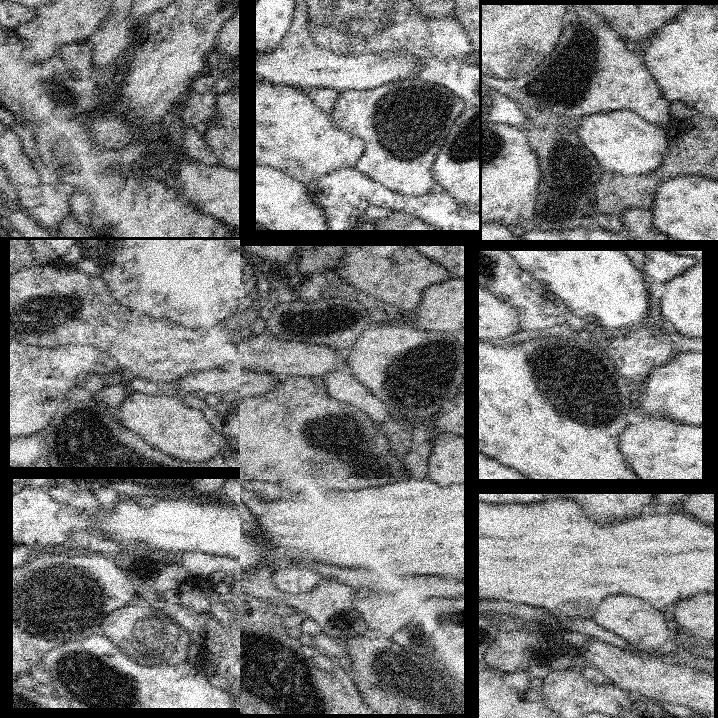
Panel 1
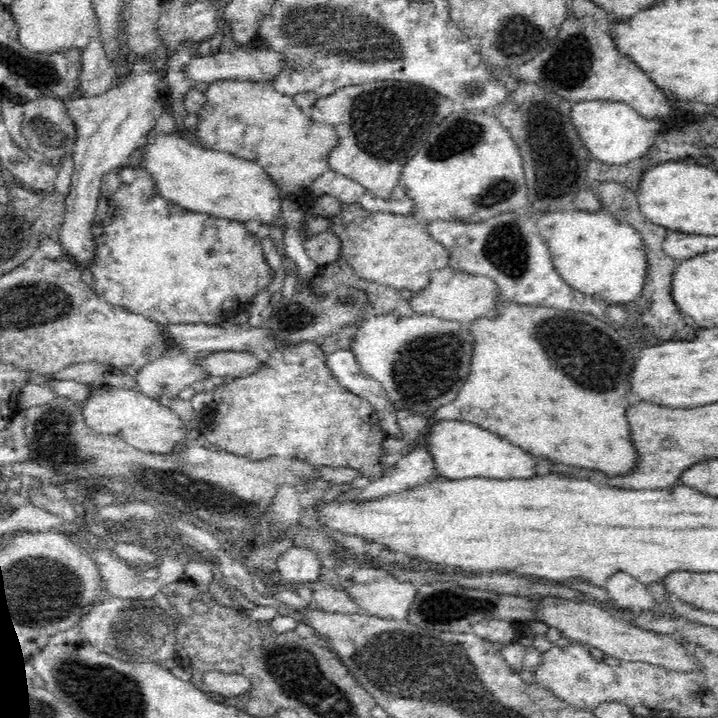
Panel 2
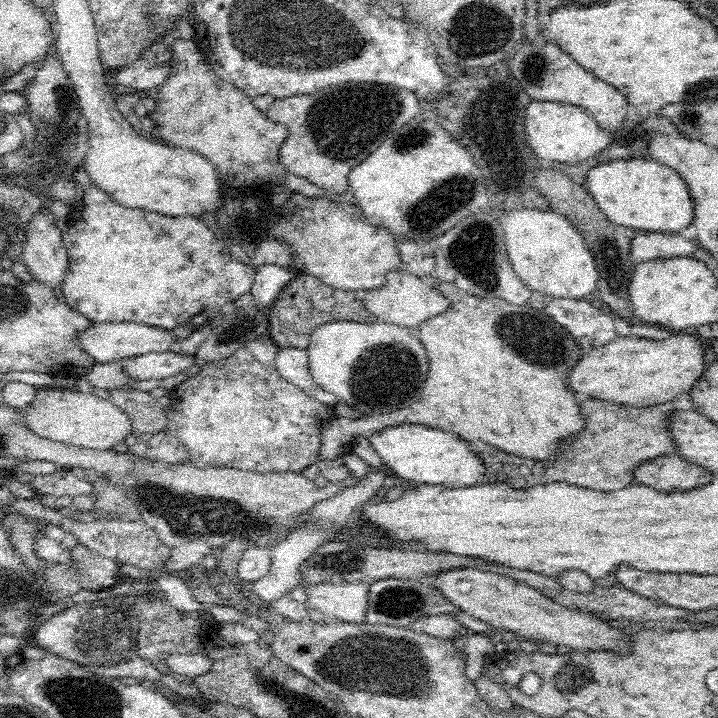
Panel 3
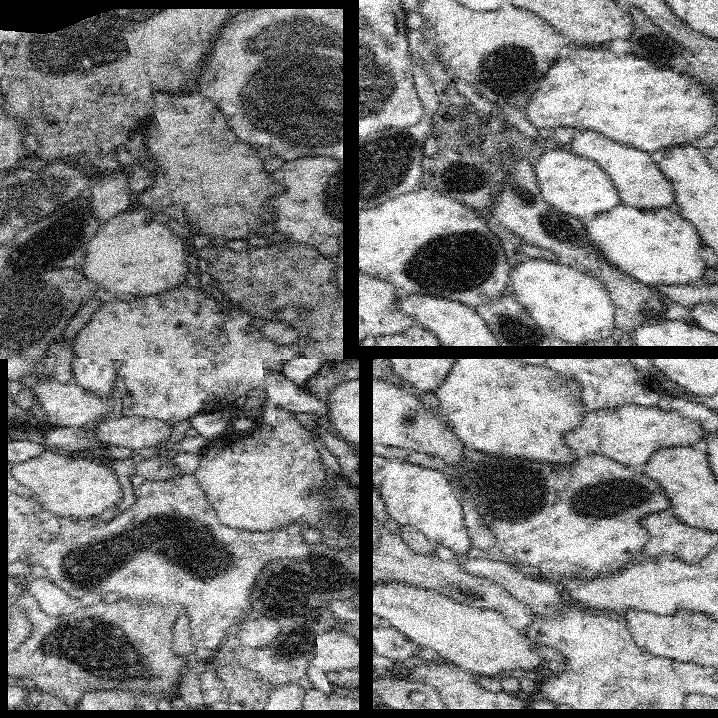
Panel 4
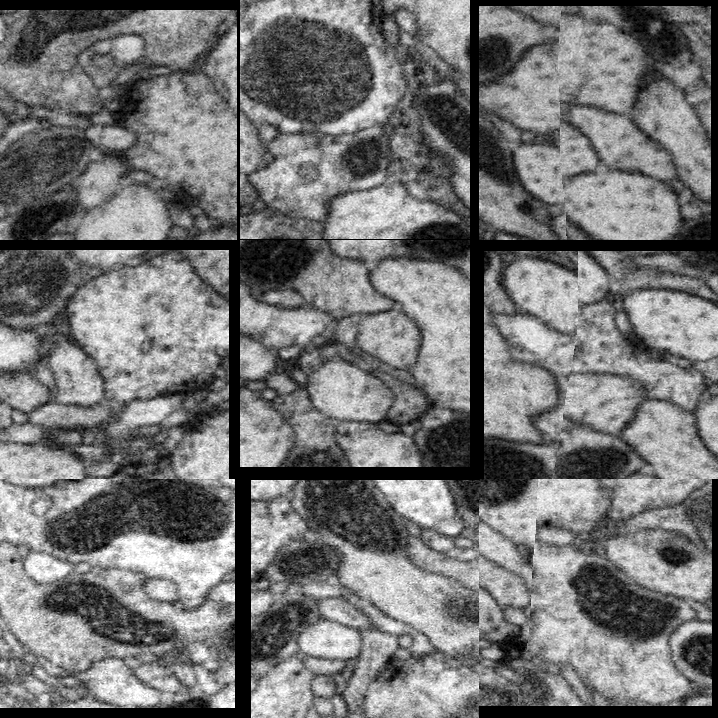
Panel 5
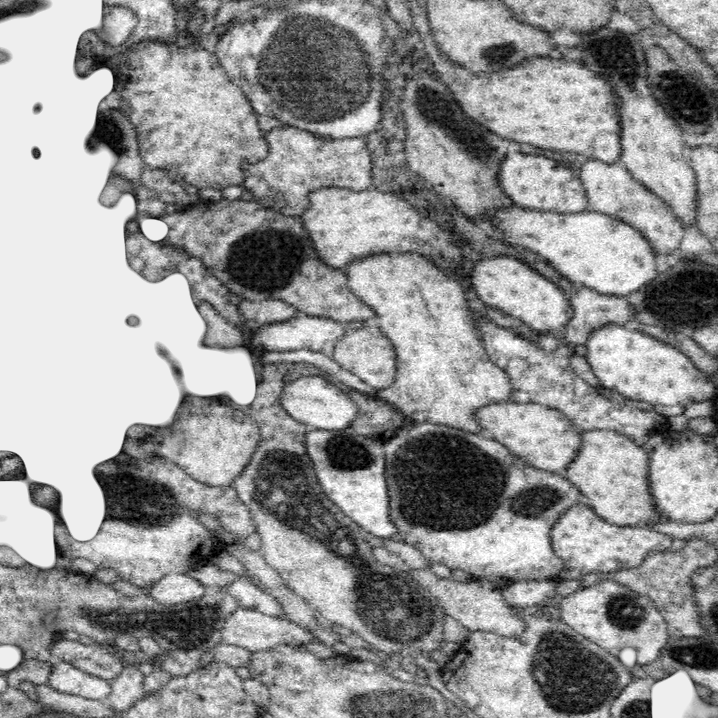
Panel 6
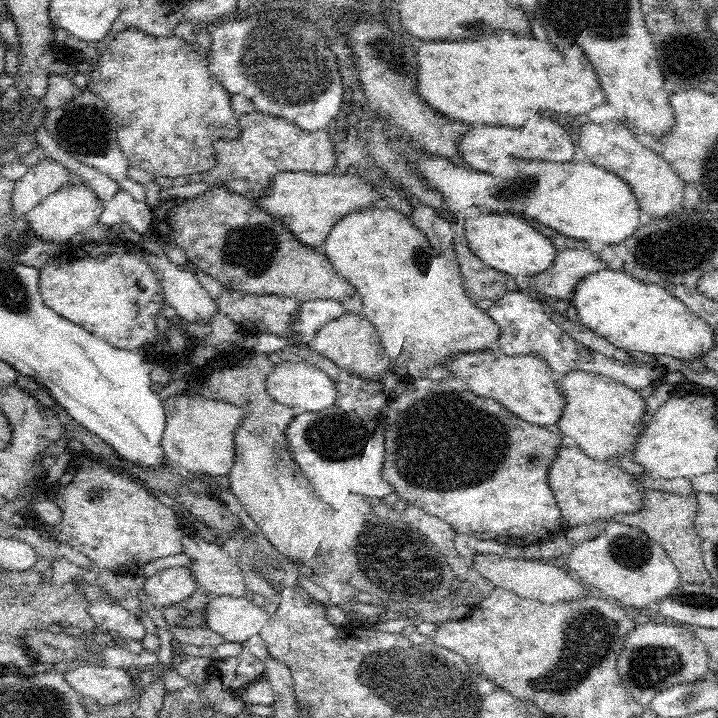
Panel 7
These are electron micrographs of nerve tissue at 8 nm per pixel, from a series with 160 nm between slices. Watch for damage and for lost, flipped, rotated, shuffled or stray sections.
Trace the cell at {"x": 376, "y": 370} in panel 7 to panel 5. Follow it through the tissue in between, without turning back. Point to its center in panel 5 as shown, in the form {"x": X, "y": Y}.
{"x": 393, "y": 337}

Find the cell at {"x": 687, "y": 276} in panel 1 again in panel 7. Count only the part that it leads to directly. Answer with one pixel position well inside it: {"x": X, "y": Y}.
{"x": 633, "y": 314}

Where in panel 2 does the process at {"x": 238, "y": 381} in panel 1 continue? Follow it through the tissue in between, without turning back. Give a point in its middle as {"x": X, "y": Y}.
{"x": 164, "y": 378}

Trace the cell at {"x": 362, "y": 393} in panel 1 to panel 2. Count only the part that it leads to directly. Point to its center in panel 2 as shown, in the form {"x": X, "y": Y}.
{"x": 344, "y": 363}

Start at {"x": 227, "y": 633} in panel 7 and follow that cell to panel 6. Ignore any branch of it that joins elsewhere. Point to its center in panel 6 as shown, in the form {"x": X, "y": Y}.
{"x": 251, "y": 629}

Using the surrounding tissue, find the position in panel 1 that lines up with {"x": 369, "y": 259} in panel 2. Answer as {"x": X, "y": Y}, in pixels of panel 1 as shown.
{"x": 354, "y": 276}

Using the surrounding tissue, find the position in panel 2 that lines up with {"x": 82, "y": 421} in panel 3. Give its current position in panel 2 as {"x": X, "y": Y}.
{"x": 118, "y": 420}

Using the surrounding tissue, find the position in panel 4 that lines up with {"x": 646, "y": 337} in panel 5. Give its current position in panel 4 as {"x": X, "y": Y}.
{"x": 653, "y": 373}

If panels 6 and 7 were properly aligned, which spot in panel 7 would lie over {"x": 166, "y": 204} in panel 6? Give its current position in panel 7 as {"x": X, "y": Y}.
{"x": 151, "y": 195}

